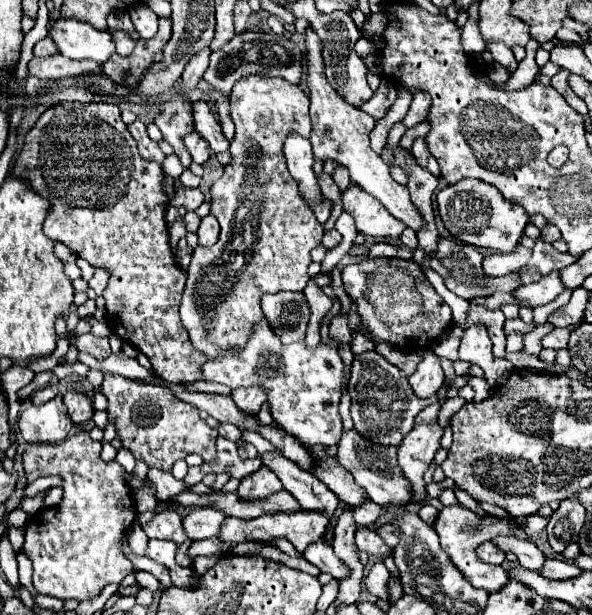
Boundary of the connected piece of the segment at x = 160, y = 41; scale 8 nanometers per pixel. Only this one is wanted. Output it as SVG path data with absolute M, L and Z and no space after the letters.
M159 18L159 30L151 40L139 40L135 52L129 58L113 54L103 64L104 73L117 84L137 86L143 72L151 66L153 54L163 50L171 38L171 18Z

